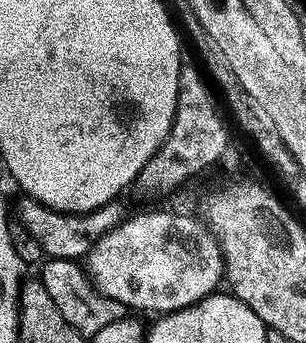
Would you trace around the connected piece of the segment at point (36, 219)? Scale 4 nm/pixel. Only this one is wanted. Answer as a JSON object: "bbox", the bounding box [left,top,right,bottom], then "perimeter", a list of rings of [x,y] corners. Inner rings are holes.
{"bbox":[18,198,129,262],"perimeter":[[[23,198],[19,204],[18,223],[25,230],[29,230],[29,234],[33,234],[33,238],[37,238],[37,242],[41,242],[44,257],[79,262],[91,255],[91,250],[97,246],[97,242],[101,242],[122,224],[126,224],[128,219],[129,211],[127,212],[123,202],[106,204],[104,208],[98,208],[93,213],[73,216],[70,212],[58,212],[47,208],[39,200]]]}

